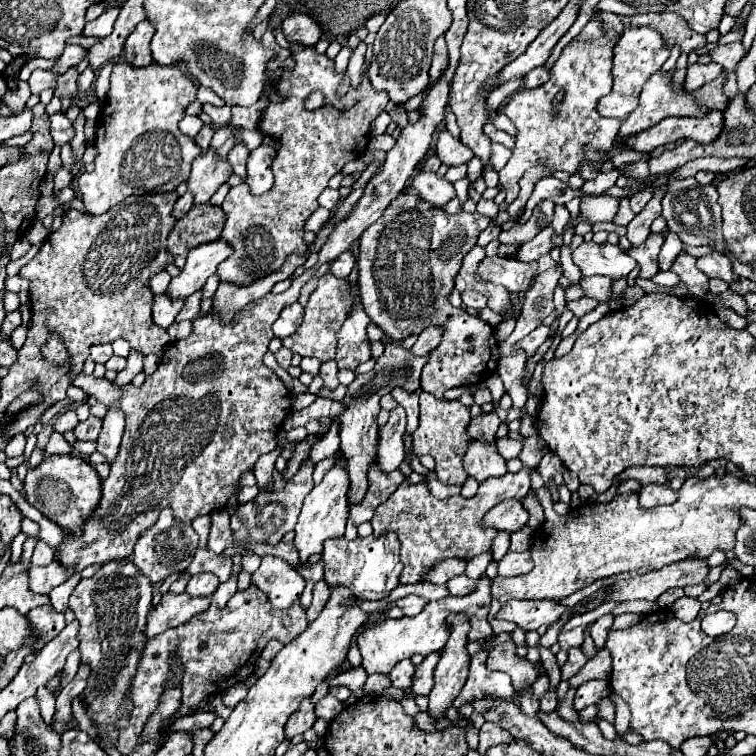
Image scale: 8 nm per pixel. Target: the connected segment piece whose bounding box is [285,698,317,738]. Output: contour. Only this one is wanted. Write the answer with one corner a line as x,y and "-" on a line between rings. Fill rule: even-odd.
305,698
299,706
299,710
287,720
285,724
285,736
287,738
295,738
297,734
303,734
305,730
309,730
315,722
315,704
311,702
311,698

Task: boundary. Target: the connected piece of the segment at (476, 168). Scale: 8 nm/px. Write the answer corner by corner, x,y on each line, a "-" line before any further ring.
474,156
467,164
467,178
470,181
470,186
479,177
482,177
482,162

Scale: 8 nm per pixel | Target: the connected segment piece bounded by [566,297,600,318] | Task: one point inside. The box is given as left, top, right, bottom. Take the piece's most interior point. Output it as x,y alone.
581,307

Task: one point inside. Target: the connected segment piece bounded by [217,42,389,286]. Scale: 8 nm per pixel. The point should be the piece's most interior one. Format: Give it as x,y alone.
314,145

